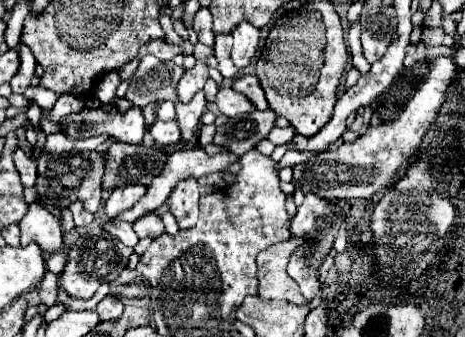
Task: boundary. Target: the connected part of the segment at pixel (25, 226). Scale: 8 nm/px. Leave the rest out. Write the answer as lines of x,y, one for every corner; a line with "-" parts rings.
31,203
27,207
27,213
19,221
19,227
21,227
21,245
25,247
31,241
35,241
45,255
59,251
63,243
59,219
39,203

